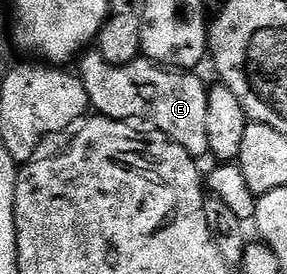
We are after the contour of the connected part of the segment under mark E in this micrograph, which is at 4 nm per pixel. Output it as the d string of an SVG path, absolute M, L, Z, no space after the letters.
M99 52L86 53L80 62L81 83L83 88L87 88L90 107L100 117L113 118L116 122L132 123L136 120L138 123L148 124L154 131L179 144L179 148L186 150L194 160L201 160L201 157L209 154L207 142L209 86L197 72L170 72L166 67L159 66L144 56L131 64L112 66L103 60Z

